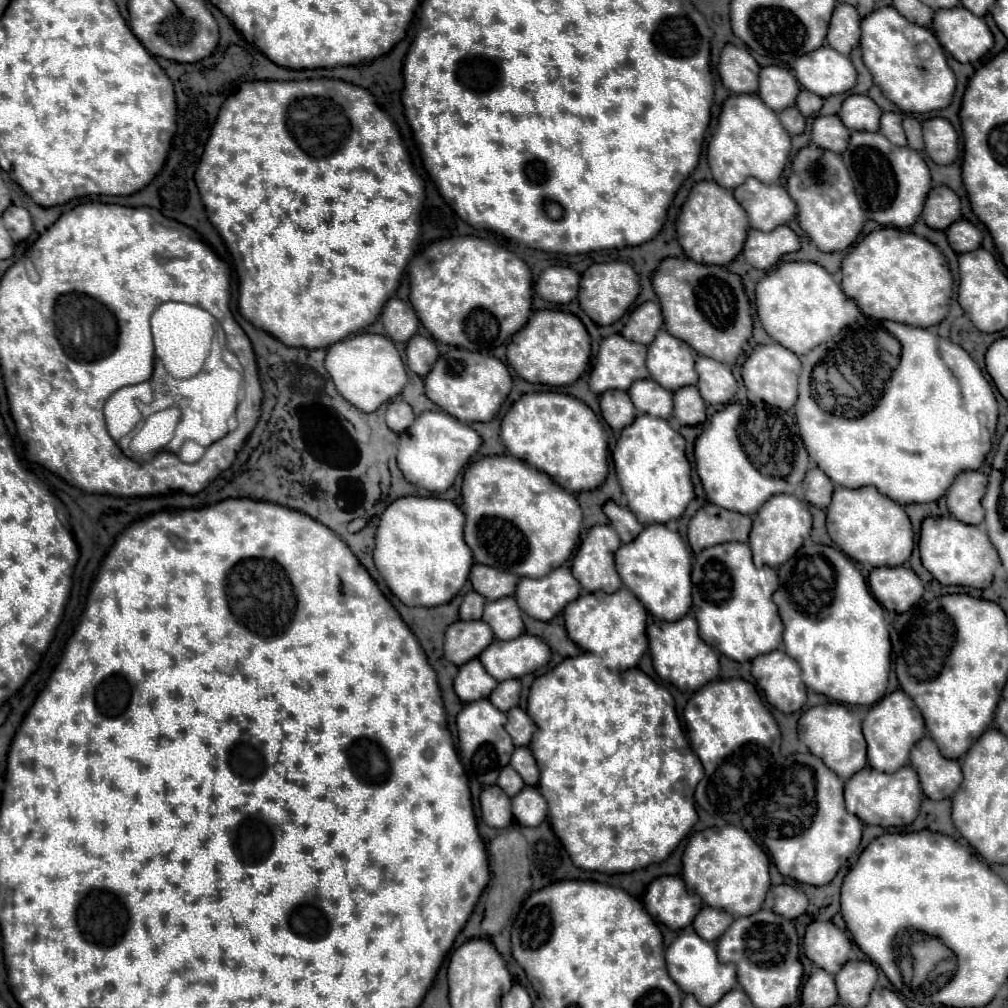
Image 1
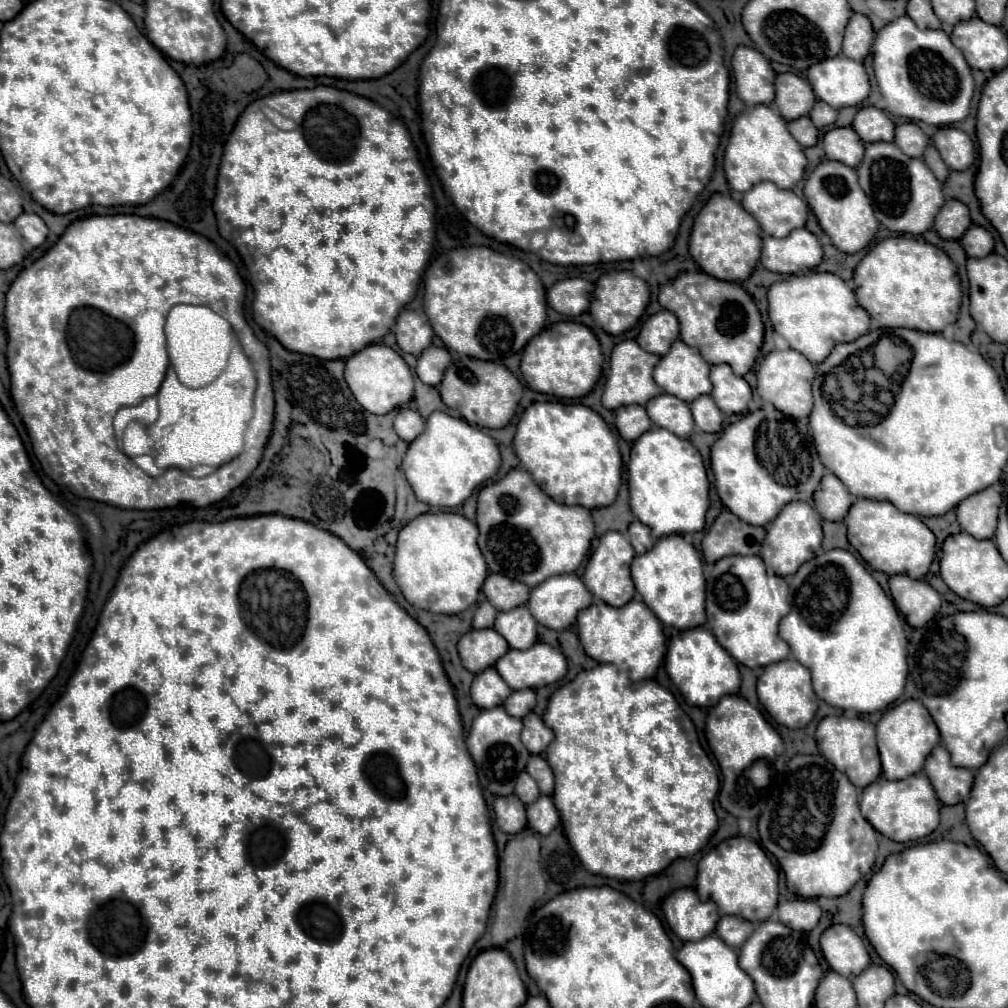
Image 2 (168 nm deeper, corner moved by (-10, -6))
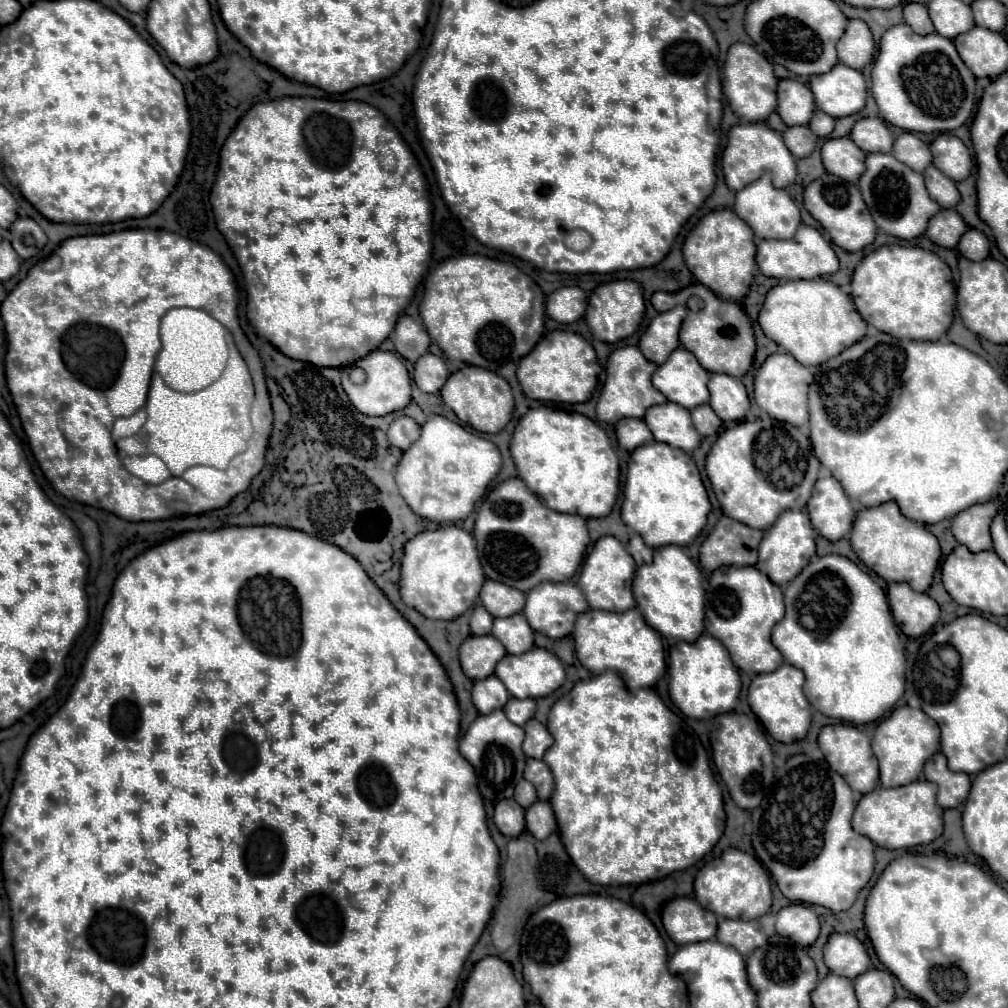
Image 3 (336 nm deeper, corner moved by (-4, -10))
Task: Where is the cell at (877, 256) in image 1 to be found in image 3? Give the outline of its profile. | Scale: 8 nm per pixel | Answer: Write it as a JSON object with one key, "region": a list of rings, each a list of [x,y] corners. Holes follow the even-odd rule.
{"region":[[[884,245],[866,255],[852,275],[852,301],[866,323],[892,337],[936,341],[954,317],[956,289],[950,267],[932,251],[904,245]]]}

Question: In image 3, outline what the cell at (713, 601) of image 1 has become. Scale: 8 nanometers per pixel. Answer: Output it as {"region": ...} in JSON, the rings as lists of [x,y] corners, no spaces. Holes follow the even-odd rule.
{"region":[[[720,567],[706,579],[706,631],[728,645],[732,661],[736,661],[736,667],[744,673],[768,673],[782,665],[782,655],[772,645],[770,631],[784,617],[784,603],[778,585],[772,585],[774,589],[770,585],[772,583],[756,567]]]}

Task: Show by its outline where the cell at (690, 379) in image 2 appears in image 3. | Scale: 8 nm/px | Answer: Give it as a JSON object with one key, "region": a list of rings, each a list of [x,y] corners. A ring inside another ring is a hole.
{"region":[[[678,347],[672,357],[656,369],[652,375],[652,385],[668,401],[694,409],[710,399],[708,379],[710,373],[696,361],[696,357],[688,349]]]}

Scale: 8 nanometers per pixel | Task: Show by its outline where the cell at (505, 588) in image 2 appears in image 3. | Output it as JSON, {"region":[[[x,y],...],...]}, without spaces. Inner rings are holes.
{"region":[[[488,579],[480,593],[480,603],[492,613],[492,617],[512,617],[524,609],[526,595],[500,581]]]}

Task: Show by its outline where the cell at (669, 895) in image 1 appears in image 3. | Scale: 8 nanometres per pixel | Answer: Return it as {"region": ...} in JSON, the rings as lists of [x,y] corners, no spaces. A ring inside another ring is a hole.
{"region":[[[690,897],[672,899],[662,911],[668,937],[678,945],[706,941],[716,935],[716,915]]]}

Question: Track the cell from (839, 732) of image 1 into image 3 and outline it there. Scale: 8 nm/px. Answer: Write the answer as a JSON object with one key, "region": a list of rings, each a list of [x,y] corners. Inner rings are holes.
{"region":[[[850,723],[826,725],[818,735],[818,745],[820,745],[828,765],[848,781],[852,791],[864,795],[878,787],[878,759],[874,757],[872,749],[870,749],[870,737],[864,731],[860,731],[858,727],[854,727]]]}

